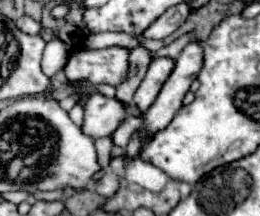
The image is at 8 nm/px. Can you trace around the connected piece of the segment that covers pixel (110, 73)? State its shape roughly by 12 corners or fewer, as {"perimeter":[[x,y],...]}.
{"perimeter":[[128,50],[72,52],[70,80],[118,86],[126,78]]}

